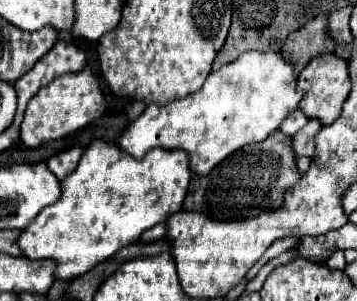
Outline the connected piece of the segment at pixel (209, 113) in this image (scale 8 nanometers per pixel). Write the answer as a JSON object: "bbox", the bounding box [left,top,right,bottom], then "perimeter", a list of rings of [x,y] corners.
{"bbox":[116,53,304,175],"perimeter":[[[242,53],[234,63],[220,67],[218,71],[212,71],[202,85],[200,91],[176,99],[164,107],[158,105],[148,105],[144,113],[132,121],[124,133],[118,135],[116,145],[134,157],[142,157],[144,151],[152,147],[162,147],[162,149],[182,149],[188,153],[190,159],[190,171],[196,175],[208,175],[224,157],[234,153],[236,149],[264,141],[268,133],[278,129],[278,125],[294,111],[298,109],[300,97],[304,93],[296,93],[296,77],[292,65],[288,65],[280,53]]]}

